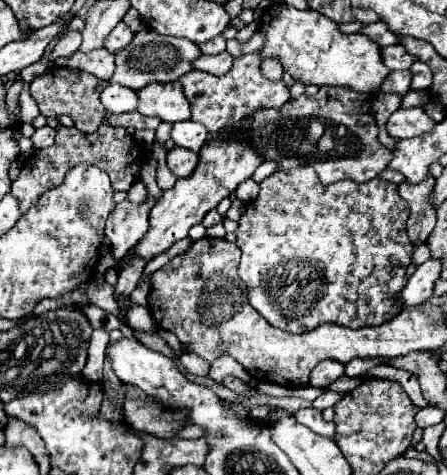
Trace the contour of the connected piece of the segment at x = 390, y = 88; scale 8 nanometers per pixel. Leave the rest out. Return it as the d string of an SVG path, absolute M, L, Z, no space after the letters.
M392 71L388 79L384 79L384 87L380 87L380 91L406 95L410 91L410 79L412 79L410 71Z

